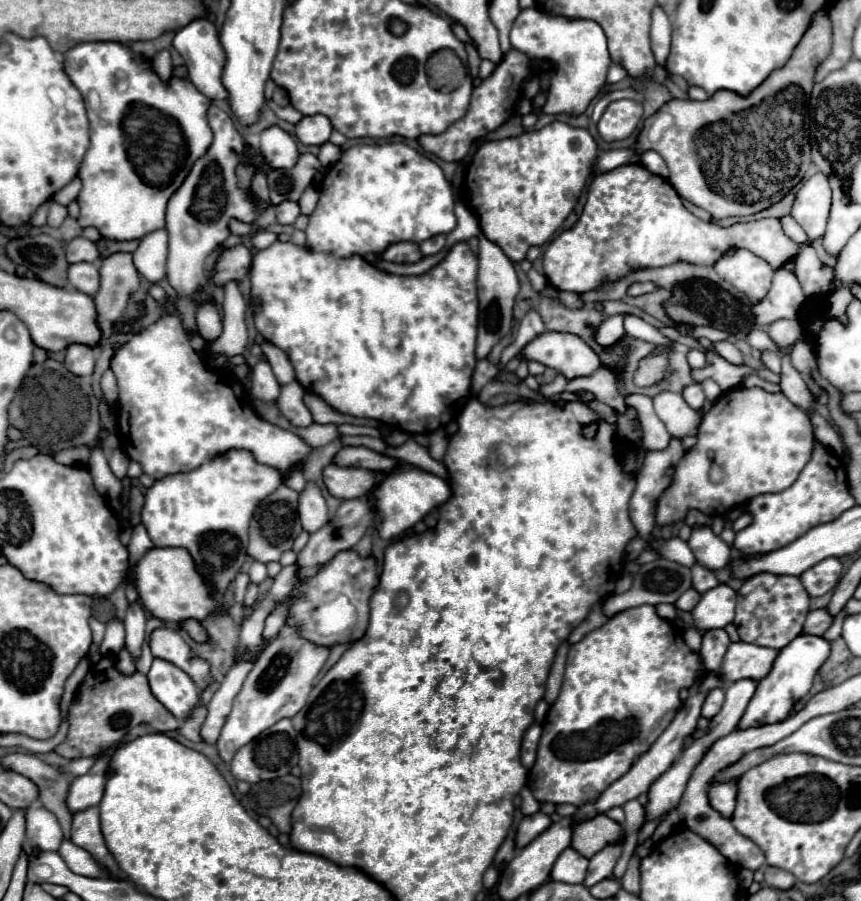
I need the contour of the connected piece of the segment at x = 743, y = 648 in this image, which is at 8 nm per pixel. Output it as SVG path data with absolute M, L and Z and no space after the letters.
M743 641L731 643L723 657L721 673L729 681L739 681L739 679L761 681L771 671L777 655L779 651L773 651L769 647L757 647Z

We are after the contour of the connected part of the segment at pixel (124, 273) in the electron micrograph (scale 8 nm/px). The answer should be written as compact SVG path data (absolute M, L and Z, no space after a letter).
M113 253L109 257L105 257L101 261L101 287L97 291L97 295L93 297L95 299L95 305L97 305L97 311L99 311L99 325L103 329L103 341L101 345L107 341L107 337L111 335L111 329L113 325L121 319L127 303L129 303L129 297L139 289L139 273L133 265L133 257L131 253Z

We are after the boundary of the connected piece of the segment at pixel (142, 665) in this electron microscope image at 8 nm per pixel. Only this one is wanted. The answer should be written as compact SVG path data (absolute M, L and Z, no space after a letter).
M145 641L145 645L141 647L141 655L139 655L139 659L137 659L137 669L139 669L141 673L147 673L149 667L151 667L151 661L153 661L153 655L151 655L151 651L149 651L149 643Z

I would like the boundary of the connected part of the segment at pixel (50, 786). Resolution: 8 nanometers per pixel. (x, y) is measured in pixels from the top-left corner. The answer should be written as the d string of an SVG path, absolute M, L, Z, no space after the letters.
M13 753L1 759L3 767L9 767L25 777L29 777L39 787L39 797L43 807L55 813L63 835L69 837L71 831L71 811L67 807L67 789L71 785L71 775L61 767L51 767L37 759L35 755Z

